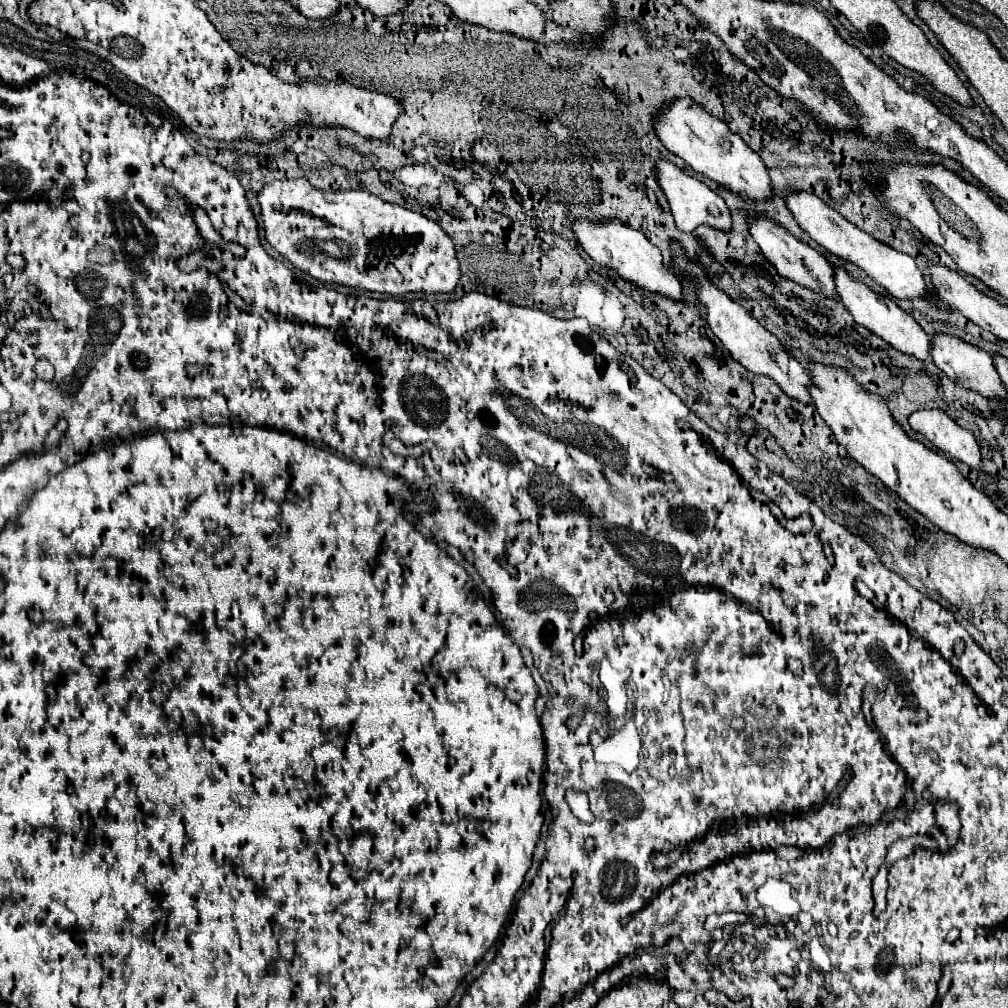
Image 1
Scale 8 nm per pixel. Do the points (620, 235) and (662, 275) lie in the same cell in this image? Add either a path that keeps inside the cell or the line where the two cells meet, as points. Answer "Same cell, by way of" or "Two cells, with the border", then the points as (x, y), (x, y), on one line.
Same cell, by way of (644, 256)

